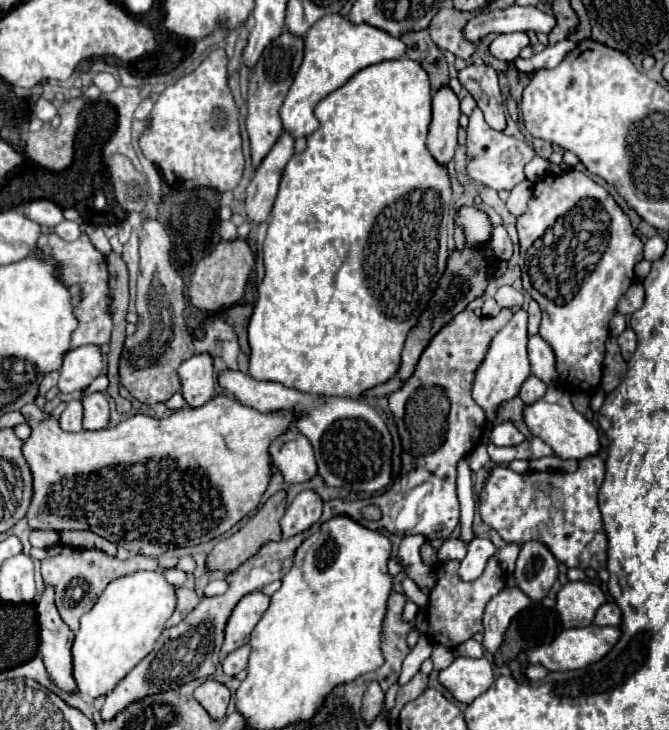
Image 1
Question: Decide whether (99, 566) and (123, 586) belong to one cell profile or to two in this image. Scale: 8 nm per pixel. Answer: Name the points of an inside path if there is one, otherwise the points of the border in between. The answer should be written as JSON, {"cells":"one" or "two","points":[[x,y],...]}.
{"cells":"two","points":[[90,610],[110,581],[114,581],[114,579],[124,575],[134,574],[136,571],[159,570]]}

